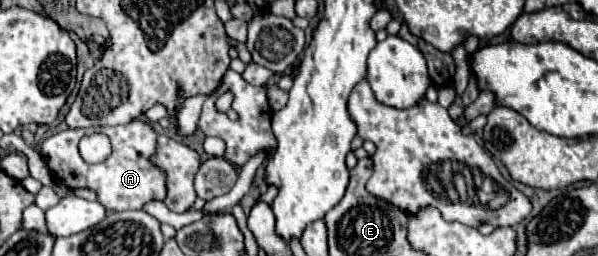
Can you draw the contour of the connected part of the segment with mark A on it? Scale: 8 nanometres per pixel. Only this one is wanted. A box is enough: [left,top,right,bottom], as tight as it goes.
[40,121,166,211]

